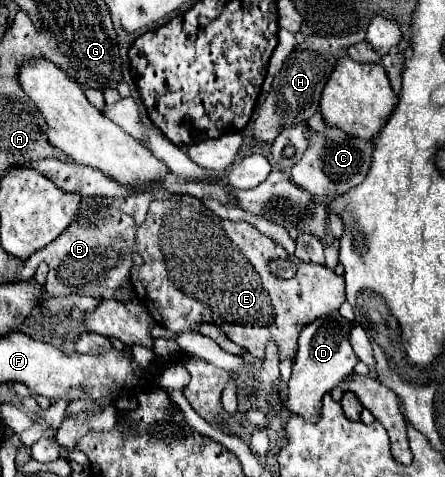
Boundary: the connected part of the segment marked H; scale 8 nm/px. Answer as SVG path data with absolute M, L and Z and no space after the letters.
M364 32L346 36L346 38L308 36L302 44L296 44L292 54L284 62L284 68L272 82L270 94L260 106L258 118L254 122L254 138L262 142L274 142L278 128L306 122L318 110L324 84L328 82L328 76L332 74L336 62L346 54L346 48L350 48L352 44L358 44L360 40L364 40Z

